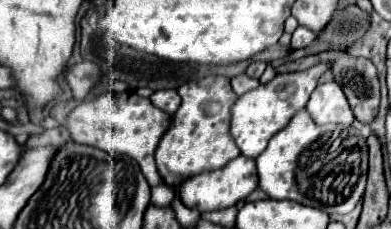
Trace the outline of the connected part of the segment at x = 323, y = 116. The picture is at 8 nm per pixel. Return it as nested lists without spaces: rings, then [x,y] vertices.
[[[327,81],[317,85],[317,89],[311,93],[307,109],[313,121],[317,121],[317,125],[325,125],[325,123],[351,125],[355,121],[353,111],[349,109],[343,89],[339,87],[337,81]]]

